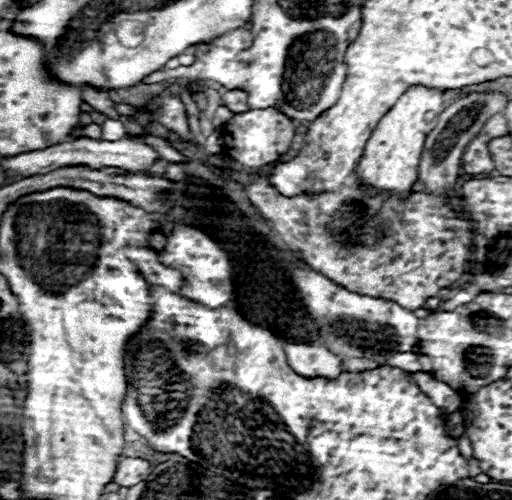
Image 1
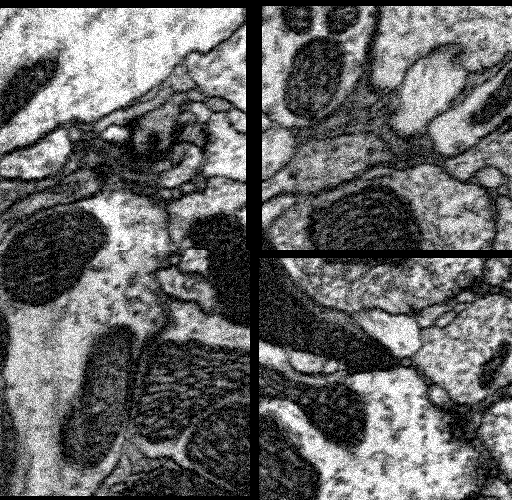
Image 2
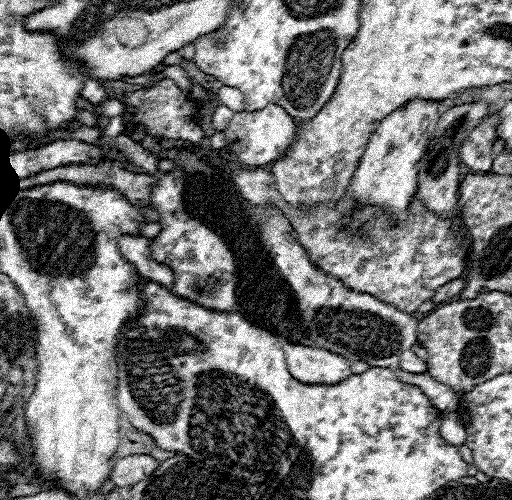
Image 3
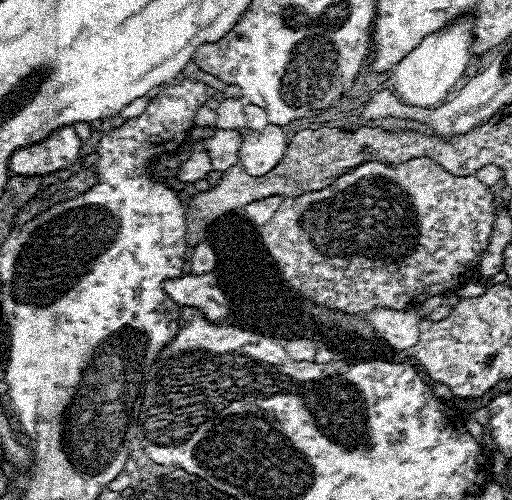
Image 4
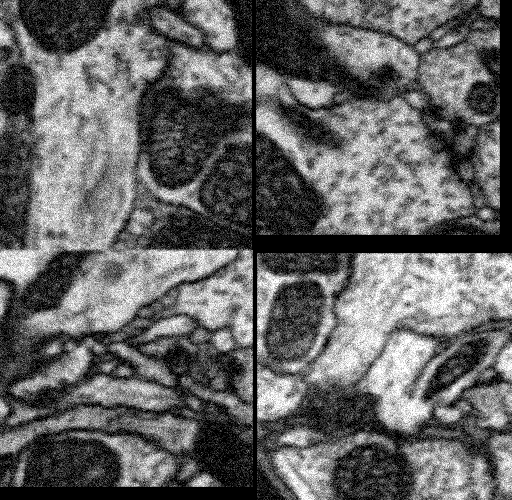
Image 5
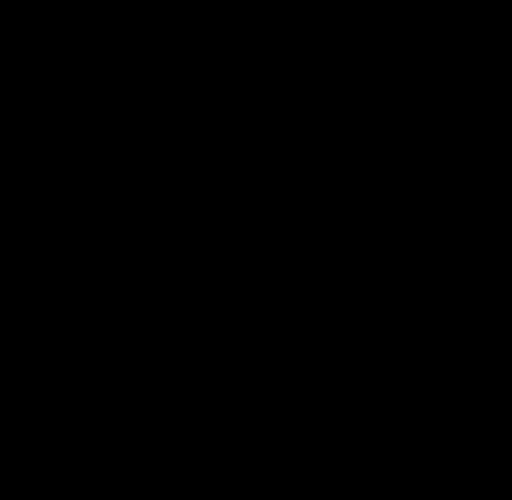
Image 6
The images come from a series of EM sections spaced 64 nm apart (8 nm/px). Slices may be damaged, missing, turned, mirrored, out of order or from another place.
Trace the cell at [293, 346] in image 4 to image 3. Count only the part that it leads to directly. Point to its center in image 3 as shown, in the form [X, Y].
[314, 366]

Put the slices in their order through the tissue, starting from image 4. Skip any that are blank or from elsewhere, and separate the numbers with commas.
4, 2, 5, 1, 3

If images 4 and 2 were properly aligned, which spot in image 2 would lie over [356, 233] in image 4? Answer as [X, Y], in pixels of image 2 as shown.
[362, 239]

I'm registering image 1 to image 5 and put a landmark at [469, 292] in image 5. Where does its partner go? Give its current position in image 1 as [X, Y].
[483, 40]

